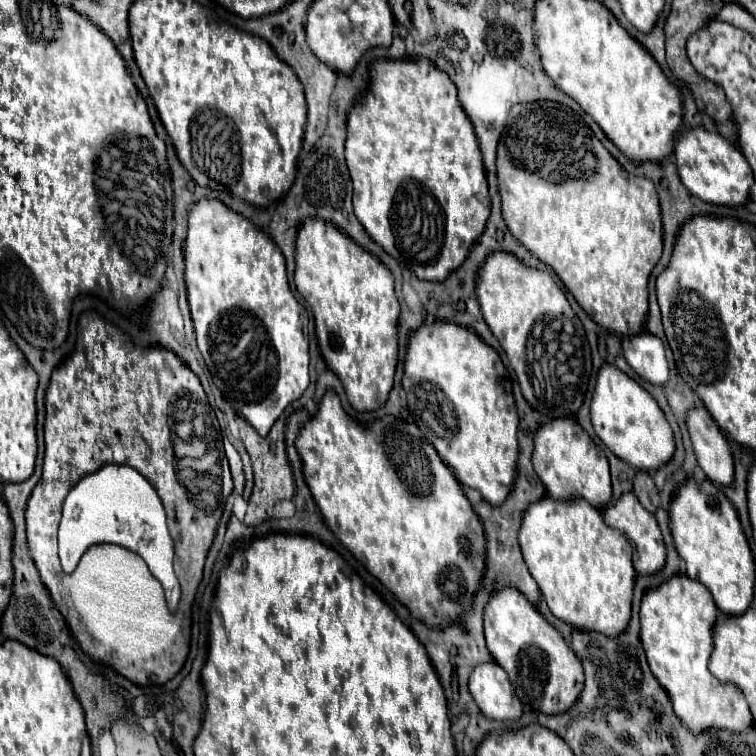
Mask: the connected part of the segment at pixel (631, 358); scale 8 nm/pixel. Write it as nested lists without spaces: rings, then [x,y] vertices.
[[[642,331],[638,335],[622,337],[622,351],[628,365],[644,381],[654,385],[664,385],[668,381],[668,363],[664,355],[664,345],[656,335]]]

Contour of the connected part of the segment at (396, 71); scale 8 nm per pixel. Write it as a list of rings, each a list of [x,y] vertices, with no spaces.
[[[376,59],[368,73],[370,83],[348,115],[346,163],[354,185],[354,213],[372,241],[418,279],[442,281],[462,265],[490,215],[488,183],[472,123],[460,107],[456,85],[430,59]]]

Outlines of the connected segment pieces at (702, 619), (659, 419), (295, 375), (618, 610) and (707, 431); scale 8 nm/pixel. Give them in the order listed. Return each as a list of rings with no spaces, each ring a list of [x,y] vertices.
[[[676,573],[660,587],[644,593],[640,605],[640,639],[654,677],[668,691],[674,711],[686,727],[696,733],[710,727],[740,733],[752,725],[752,713],[744,693],[736,685],[720,681],[708,669],[714,649],[710,631],[716,617],[718,609],[710,591],[684,573]]]
[[[604,363],[600,367],[590,405],[590,417],[594,431],[602,439],[602,443],[616,457],[636,469],[654,471],[674,453],[674,435],[662,409],[644,387],[640,387],[634,379],[622,373],[616,365]]]
[[[200,199],[200,201],[194,203],[194,207],[188,215],[188,235],[186,235],[186,243],[184,243],[184,259],[186,259],[184,283],[186,283],[186,291],[188,291],[188,305],[190,305],[190,313],[192,313],[192,321],[194,321],[198,349],[200,349],[204,361],[206,361],[206,367],[210,369],[212,379],[214,379],[216,387],[220,389],[222,397],[238,411],[238,415],[242,415],[264,437],[264,435],[268,435],[274,421],[282,415],[282,411],[292,401],[296,401],[306,391],[306,387],[310,383],[310,377],[308,377],[308,335],[304,333],[304,325],[300,321],[302,305],[294,299],[294,295],[288,287],[284,255],[280,255],[280,249],[274,243],[274,239],[270,239],[264,231],[254,227],[244,215],[236,213],[234,209],[230,209],[228,205],[224,205],[218,199]]]
[[[544,495],[544,499],[532,503],[532,507],[524,511],[524,523],[520,525],[518,543],[530,575],[536,579],[544,601],[558,619],[576,629],[600,631],[608,637],[616,637],[628,627],[632,587],[636,579],[636,571],[632,567],[632,545],[620,531],[608,527],[602,515],[582,497],[560,501]]]
[[[696,403],[686,415],[686,427],[694,447],[694,455],[710,481],[730,485],[734,477],[734,461],[726,437],[702,403]]]

